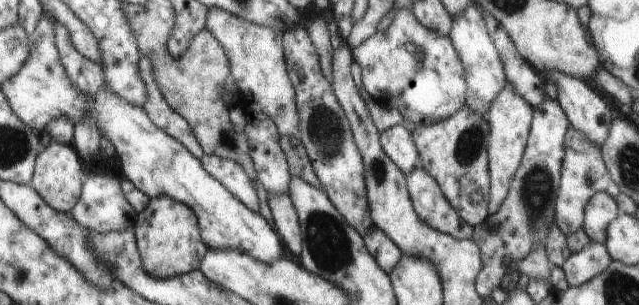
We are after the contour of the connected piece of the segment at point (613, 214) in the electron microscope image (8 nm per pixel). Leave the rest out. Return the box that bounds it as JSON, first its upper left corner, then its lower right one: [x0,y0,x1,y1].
[584,193,620,245]

